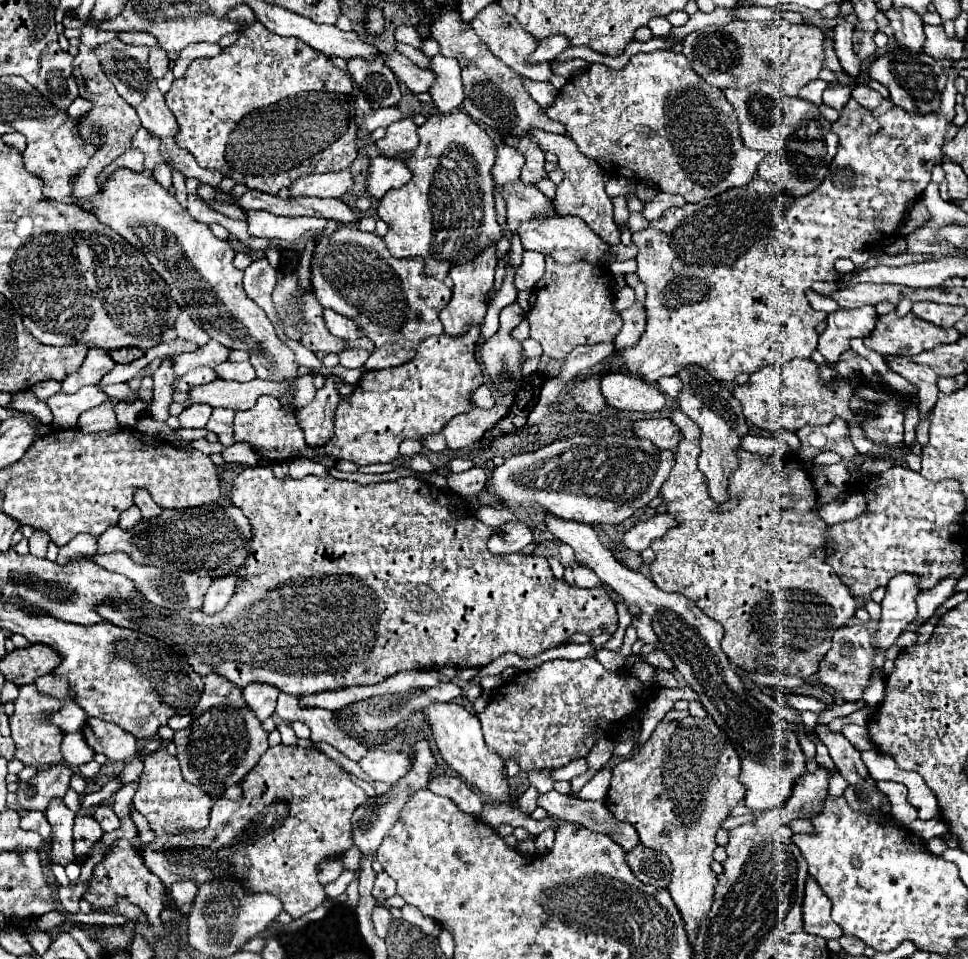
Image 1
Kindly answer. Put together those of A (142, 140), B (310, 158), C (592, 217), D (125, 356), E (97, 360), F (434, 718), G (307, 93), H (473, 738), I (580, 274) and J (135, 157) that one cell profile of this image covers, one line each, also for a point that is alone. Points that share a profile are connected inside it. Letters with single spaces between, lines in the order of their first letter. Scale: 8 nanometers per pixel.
A
B G
C
D
E
F H
I
J

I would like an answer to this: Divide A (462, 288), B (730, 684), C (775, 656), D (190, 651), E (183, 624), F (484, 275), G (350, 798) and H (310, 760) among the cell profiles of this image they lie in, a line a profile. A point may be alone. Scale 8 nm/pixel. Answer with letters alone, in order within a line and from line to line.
A F
B
C
D E
G H

